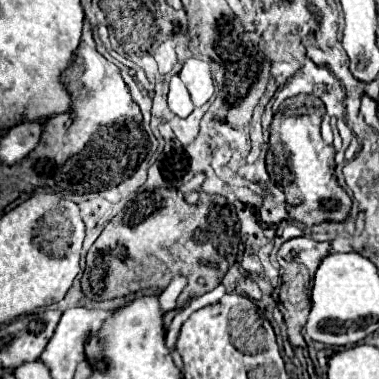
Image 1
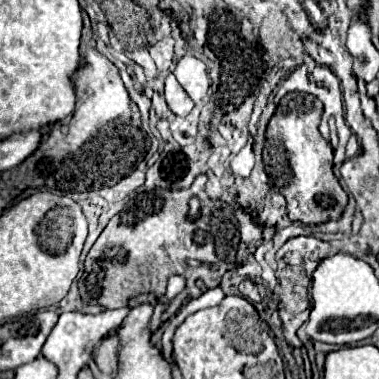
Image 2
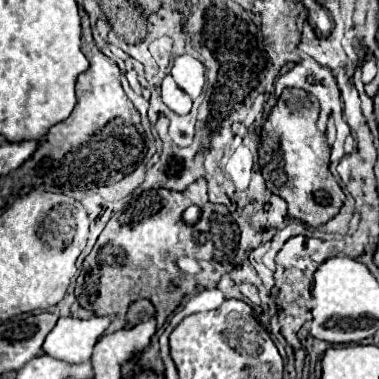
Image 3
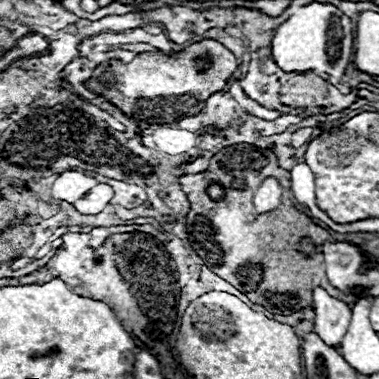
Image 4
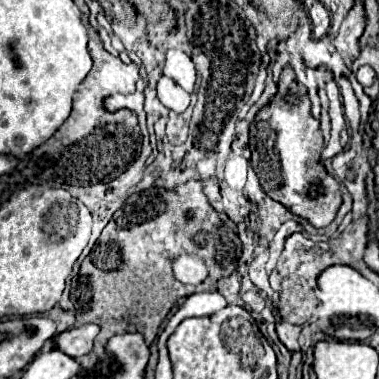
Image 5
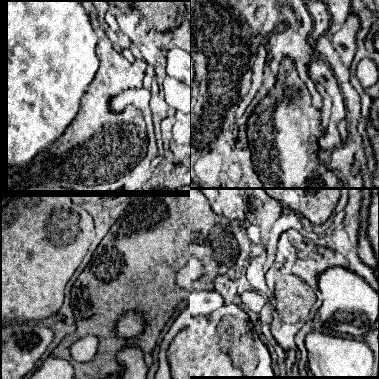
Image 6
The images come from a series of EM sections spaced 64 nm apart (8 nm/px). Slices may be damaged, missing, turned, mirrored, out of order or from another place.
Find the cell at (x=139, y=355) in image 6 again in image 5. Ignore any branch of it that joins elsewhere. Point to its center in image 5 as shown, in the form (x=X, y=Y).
(x=130, y=351)

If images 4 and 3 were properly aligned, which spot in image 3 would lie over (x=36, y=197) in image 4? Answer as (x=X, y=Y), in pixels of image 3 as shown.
(x=171, y=37)

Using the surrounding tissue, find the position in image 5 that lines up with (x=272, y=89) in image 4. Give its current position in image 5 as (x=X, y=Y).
(x=296, y=264)

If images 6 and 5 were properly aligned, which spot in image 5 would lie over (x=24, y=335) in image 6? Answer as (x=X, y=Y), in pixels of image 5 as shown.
(x=22, y=328)

